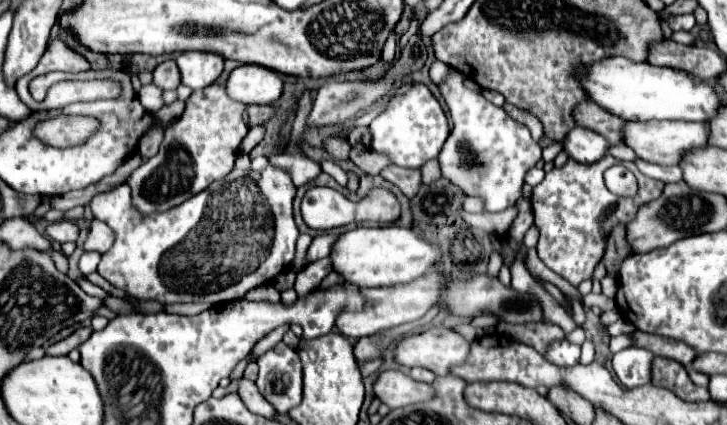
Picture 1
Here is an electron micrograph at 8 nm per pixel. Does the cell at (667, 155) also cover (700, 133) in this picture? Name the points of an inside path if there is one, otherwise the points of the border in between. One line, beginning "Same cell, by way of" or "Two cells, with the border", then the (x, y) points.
Same cell, by way of (681, 140)

